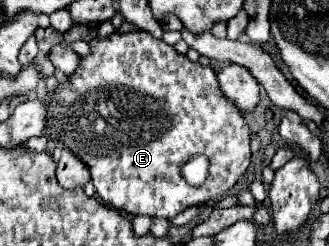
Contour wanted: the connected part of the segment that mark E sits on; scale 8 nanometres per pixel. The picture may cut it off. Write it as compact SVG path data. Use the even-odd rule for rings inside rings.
M132 30L124 34L114 32L108 38L92 38L90 52L92 54L80 60L76 72L68 76L68 82L58 84L56 96L48 100L44 136L66 146L88 166L96 194L104 200L104 204L128 214L172 220L190 206L200 206L222 198L244 176L250 164L248 124L238 108L220 96L222 92L218 92L218 80L210 66L190 62L164 40L158 40L144 30ZM82 104L88 104L90 110L86 118L76 114ZM92 114L94 118L96 114L104 118L104 130L92 130ZM196 154L206 156L210 162L208 178L198 188L190 186L182 178L182 166Z

